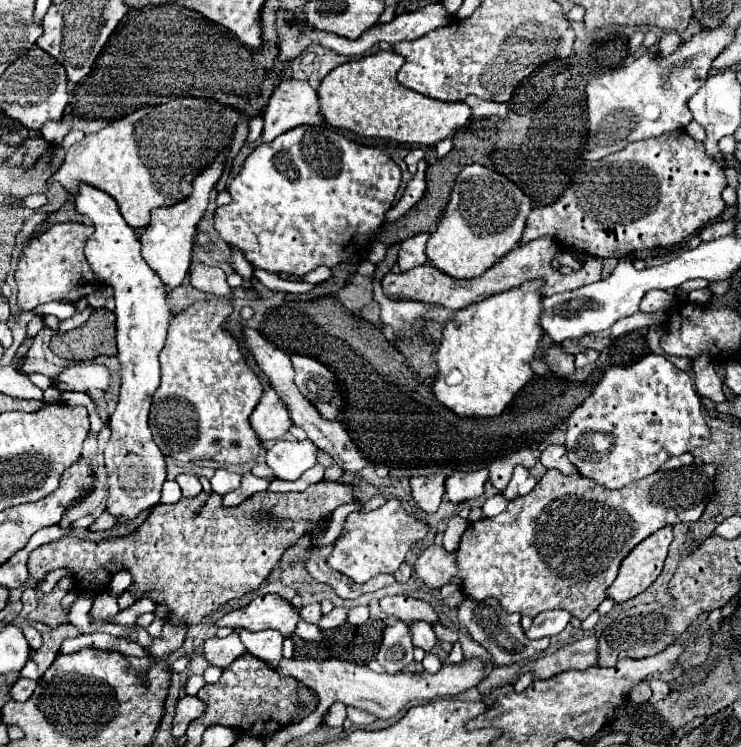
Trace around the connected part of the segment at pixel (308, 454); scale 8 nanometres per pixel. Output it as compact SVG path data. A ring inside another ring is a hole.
M278 441L266 451L266 463L276 473L278 479L294 481L306 469L316 465L318 447L310 441Z

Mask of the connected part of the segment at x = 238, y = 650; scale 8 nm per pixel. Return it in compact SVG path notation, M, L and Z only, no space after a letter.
M230 633L228 637L220 639L220 637L210 637L204 641L204 659L210 665L216 665L220 669L226 669L232 661L244 657L248 653L248 649L240 643L238 633Z

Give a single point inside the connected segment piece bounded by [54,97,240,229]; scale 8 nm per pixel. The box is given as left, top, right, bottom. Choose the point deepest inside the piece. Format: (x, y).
(147, 159)

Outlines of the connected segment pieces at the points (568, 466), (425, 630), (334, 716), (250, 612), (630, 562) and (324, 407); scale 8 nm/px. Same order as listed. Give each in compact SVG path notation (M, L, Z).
M550 445L550 447L546 447L544 453L540 455L540 463L542 463L546 469L558 469L558 471L562 471L564 475L578 473L576 467L568 461L566 451L564 451L562 445Z
M428 623L410 625L410 633L412 633L412 641L414 641L416 647L422 647L426 653L434 649L436 635L434 635L434 629Z
M332 703L332 707L326 713L328 727L340 727L346 719L346 705L344 703Z
M262 595L250 601L246 607L226 613L222 619L216 621L216 625L248 631L276 629L284 637L290 637L298 621L300 621L298 611L286 599L278 595Z
M664 527L664 531L656 531L656 535L650 535L644 543L638 543L622 561L620 573L608 587L606 595L616 603L624 603L646 591L660 575L670 543L672 527Z
M292 355L292 367L296 371L294 383L298 385L300 393L310 399L320 415L326 419L336 419L342 407L342 395L336 389L334 373L316 359L304 355Z

